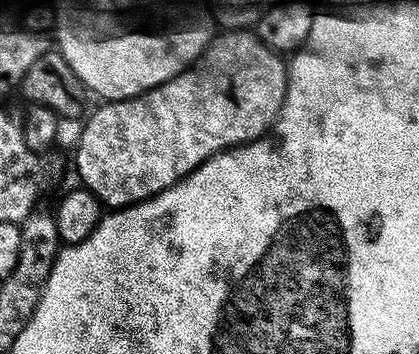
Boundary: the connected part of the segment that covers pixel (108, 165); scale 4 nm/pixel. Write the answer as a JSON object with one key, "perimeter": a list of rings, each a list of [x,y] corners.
{"perimeter":[[[224,30],[224,33],[219,36],[220,33],[201,52],[200,57],[194,63],[188,65],[183,72],[180,72],[174,78],[170,78],[137,96],[131,96],[125,100],[109,100],[101,103],[99,105],[101,108],[92,117],[89,115],[83,121],[83,123],[85,122],[84,129],[81,130],[80,141],[76,144],[76,172],[80,175],[79,183],[90,189],[100,199],[100,203],[105,209],[119,210],[127,208],[130,204],[140,204],[143,200],[151,198],[151,196],[157,196],[162,190],[174,186],[179,180],[190,175],[198,165],[207,162],[211,156],[217,156],[219,152],[227,152],[233,146],[249,144],[252,140],[258,140],[275,124],[276,116],[280,113],[288,89],[288,64],[285,57],[274,51],[273,48],[265,46],[259,35],[253,34],[251,36],[248,30]]]}

